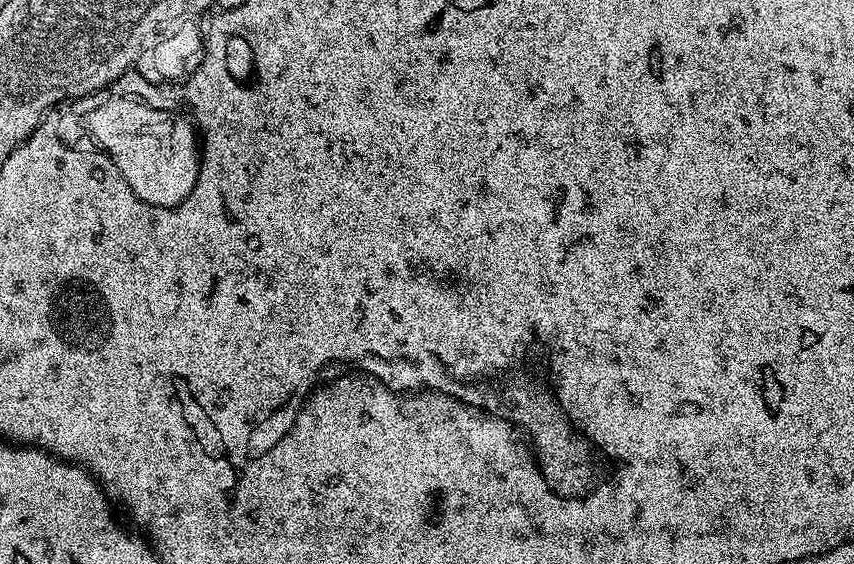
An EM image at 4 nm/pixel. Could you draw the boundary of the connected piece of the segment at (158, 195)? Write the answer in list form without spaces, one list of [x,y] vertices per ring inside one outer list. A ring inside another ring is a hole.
[[[117,95],[86,111],[83,128],[111,156],[140,201],[176,208],[187,199],[200,172],[200,146],[193,121],[176,110],[158,108],[133,96]]]

